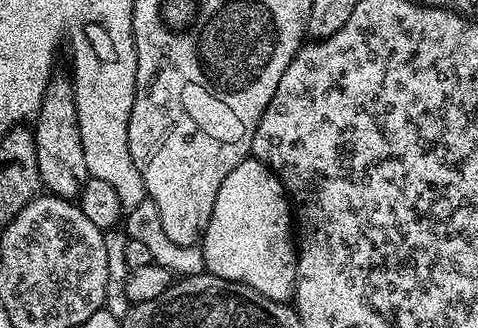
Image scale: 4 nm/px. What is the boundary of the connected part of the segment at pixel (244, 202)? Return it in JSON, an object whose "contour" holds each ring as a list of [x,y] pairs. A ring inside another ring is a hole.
{"contour":[[[251,156],[244,158],[242,164],[238,164],[238,168],[234,168],[230,176],[226,176],[226,180],[222,180],[222,188],[218,188],[218,196],[214,200],[210,224],[204,230],[203,246],[207,273],[252,286],[254,292],[262,292],[262,296],[275,302],[293,301],[298,253],[298,246],[294,241],[294,215],[288,194],[283,184],[277,180],[276,173],[258,159]]]}

